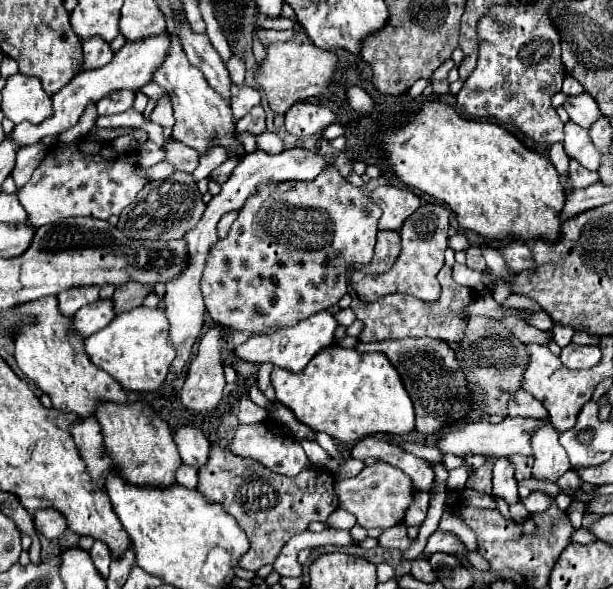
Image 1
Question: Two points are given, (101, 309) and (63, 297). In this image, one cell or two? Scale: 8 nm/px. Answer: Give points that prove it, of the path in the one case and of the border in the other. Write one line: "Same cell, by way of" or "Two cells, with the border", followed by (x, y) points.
Two cells, with the border (74, 317), (74, 314), (76, 314), (76, 312), (80, 310), (80, 308), (86, 307), (88, 304), (93, 304), (96, 300), (99, 300), (99, 298)

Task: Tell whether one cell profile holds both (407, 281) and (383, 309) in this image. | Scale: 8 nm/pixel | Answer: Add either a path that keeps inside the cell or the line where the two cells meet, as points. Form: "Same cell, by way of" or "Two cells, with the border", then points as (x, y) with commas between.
Two cells, with the border (360, 300), (365, 303), (372, 303), (381, 300), (384, 296), (391, 293), (410, 293), (412, 296), (417, 296), (420, 300), (426, 302)

